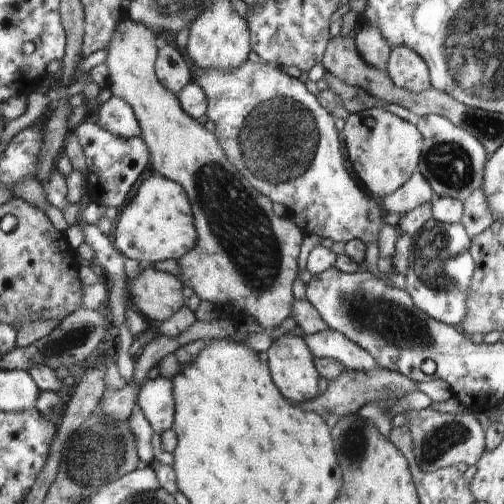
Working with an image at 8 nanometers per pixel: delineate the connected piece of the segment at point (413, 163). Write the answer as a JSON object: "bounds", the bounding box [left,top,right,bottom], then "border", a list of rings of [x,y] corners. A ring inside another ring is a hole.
{"bounds":[343,107,423,201],"border":[[[382,107],[350,113],[345,120],[343,134],[352,168],[375,200],[381,201],[385,196],[396,192],[418,168],[423,136],[417,125]]]}

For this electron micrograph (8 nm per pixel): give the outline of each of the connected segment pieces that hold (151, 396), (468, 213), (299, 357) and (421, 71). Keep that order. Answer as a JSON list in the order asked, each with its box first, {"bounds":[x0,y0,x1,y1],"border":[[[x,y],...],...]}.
[{"bounds":[137,376,175,435],"border":[[[162,376],[154,380],[145,380],[137,394],[137,403],[144,413],[152,430],[161,435],[172,429],[175,418],[173,400],[173,382]]]},{"bounds":[459,188,494,238],"border":[[[481,188],[472,192],[463,202],[463,213],[459,222],[470,238],[484,232],[494,222]]]},{"bounds":[264,333,318,404],"border":[[[288,333],[277,338],[264,355],[269,366],[271,379],[282,396],[293,404],[312,400],[318,393],[318,372],[314,367],[314,357],[301,334]]]},{"bounds":[386,46,431,93],"border":[[[407,46],[391,48],[386,68],[392,82],[404,90],[419,93],[431,87],[427,64],[415,50]]]}]

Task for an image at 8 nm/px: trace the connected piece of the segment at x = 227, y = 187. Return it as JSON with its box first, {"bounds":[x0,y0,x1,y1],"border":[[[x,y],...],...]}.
{"bounds":[105,18,306,334],"border":[[[125,18],[116,25],[115,32],[112,33],[105,64],[108,68],[109,91],[128,102],[140,121],[141,137],[149,148],[150,168],[180,184],[188,195],[197,230],[197,243],[178,260],[181,268],[180,280],[185,286],[190,286],[201,300],[216,304],[240,302],[242,310],[248,316],[256,318],[264,330],[272,334],[284,319],[291,316],[291,304],[295,299],[292,284],[298,274],[298,255],[306,234],[288,216],[279,217],[274,213],[273,202],[260,194],[248,180],[244,180],[244,176],[236,170],[220,148],[216,135],[188,116],[180,106],[177,96],[162,86],[155,73],[155,60],[159,51],[156,38],[155,32],[147,26],[132,18]]]}

